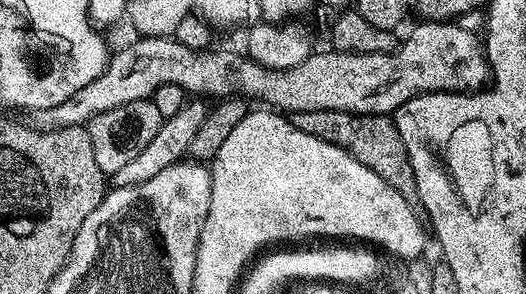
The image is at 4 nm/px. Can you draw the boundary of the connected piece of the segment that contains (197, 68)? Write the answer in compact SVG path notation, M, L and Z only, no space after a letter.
M422 21L422 24L407 37L406 40L399 42L394 50L388 51L369 51L368 53L348 53L347 51L336 51L326 49L323 55L312 53L304 61L300 61L300 65L289 67L288 69L272 69L265 67L256 62L256 60L247 57L245 54L237 55L234 51L196 51L192 48L185 47L182 43L177 43L177 38L135 38L135 43L130 43L127 47L122 47L118 52L109 56L106 68L100 73L100 77L96 77L96 81L88 81L88 85L84 85L84 89L76 89L76 93L72 93L72 97L68 97L68 101L60 101L60 105L52 105L43 111L33 112L33 126L39 131L60 131L65 127L80 127L89 124L92 117L96 117L100 113L108 113L108 109L116 109L116 105L128 105L132 101L140 101L141 99L149 99L161 87L183 87L186 91L191 91L189 94L194 97L207 97L206 95L218 95L214 97L245 97L247 100L263 99L267 108L273 109L279 113L289 113L291 111L311 111L312 109L336 109L337 111L347 111L348 113L356 113L357 115L389 115L393 116L400 105L404 105L412 97L423 94L427 91L456 91L459 93L472 93L483 86L482 83L488 79L488 64L484 54L483 44L469 31L466 27L457 27L459 24L454 21Z

